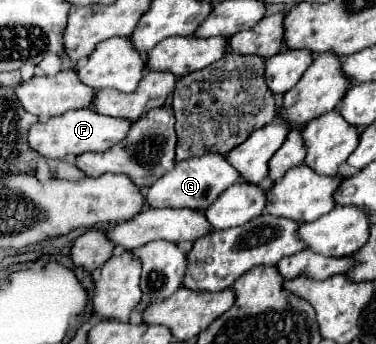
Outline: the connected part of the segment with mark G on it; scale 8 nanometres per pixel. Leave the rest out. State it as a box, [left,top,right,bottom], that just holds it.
[146,152,240,210]

